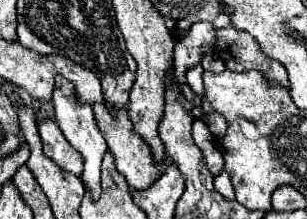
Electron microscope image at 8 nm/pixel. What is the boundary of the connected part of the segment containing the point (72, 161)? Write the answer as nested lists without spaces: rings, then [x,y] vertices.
[[[41,120],[39,122],[39,134],[41,134],[41,140],[43,140],[45,156],[49,156],[63,170],[67,170],[67,172],[71,172],[75,176],[81,176],[81,172],[83,172],[81,152],[77,152],[65,140],[65,136],[57,128],[57,124],[51,122],[51,120]]]

